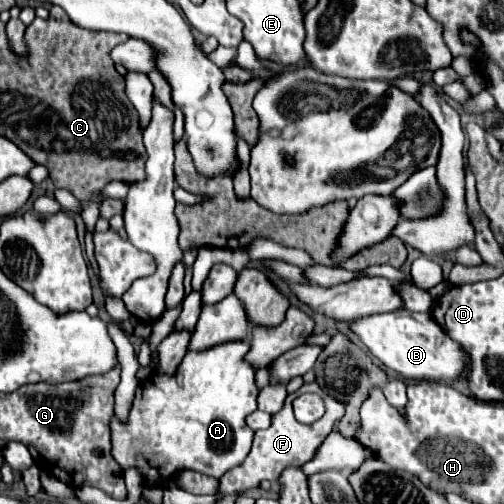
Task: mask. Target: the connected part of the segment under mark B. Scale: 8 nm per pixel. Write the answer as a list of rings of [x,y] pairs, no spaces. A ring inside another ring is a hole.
[[[408,309],[378,313],[352,321],[350,329],[384,367],[404,379],[458,379],[466,371],[466,353],[434,323],[430,313],[414,313]]]

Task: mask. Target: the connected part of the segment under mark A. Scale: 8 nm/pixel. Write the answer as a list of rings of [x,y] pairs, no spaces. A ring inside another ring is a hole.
[[[234,341],[234,343],[224,343],[224,345],[210,347],[210,349],[200,351],[200,353],[186,353],[186,357],[182,359],[182,363],[180,363],[178,369],[176,369],[176,375],[172,375],[172,377],[152,377],[152,381],[146,381],[146,383],[138,385],[136,395],[134,395],[134,401],[132,401],[132,407],[130,407],[130,413],[128,413],[128,419],[126,419],[126,421],[120,421],[120,419],[114,415],[112,421],[110,421],[112,457],[114,457],[114,461],[116,461],[124,471],[126,471],[126,469],[136,469],[142,479],[148,479],[150,483],[156,483],[156,485],[168,481],[174,473],[184,471],[184,469],[200,471],[200,473],[206,471],[206,475],[222,477],[230,467],[240,465],[240,463],[246,459],[246,455],[250,453],[250,447],[252,447],[254,431],[246,425],[246,415],[250,415],[252,411],[256,411],[256,395],[258,395],[258,389],[256,389],[256,385],[254,385],[254,369],[244,361],[244,355],[246,355],[248,347],[250,347],[248,341]]]

